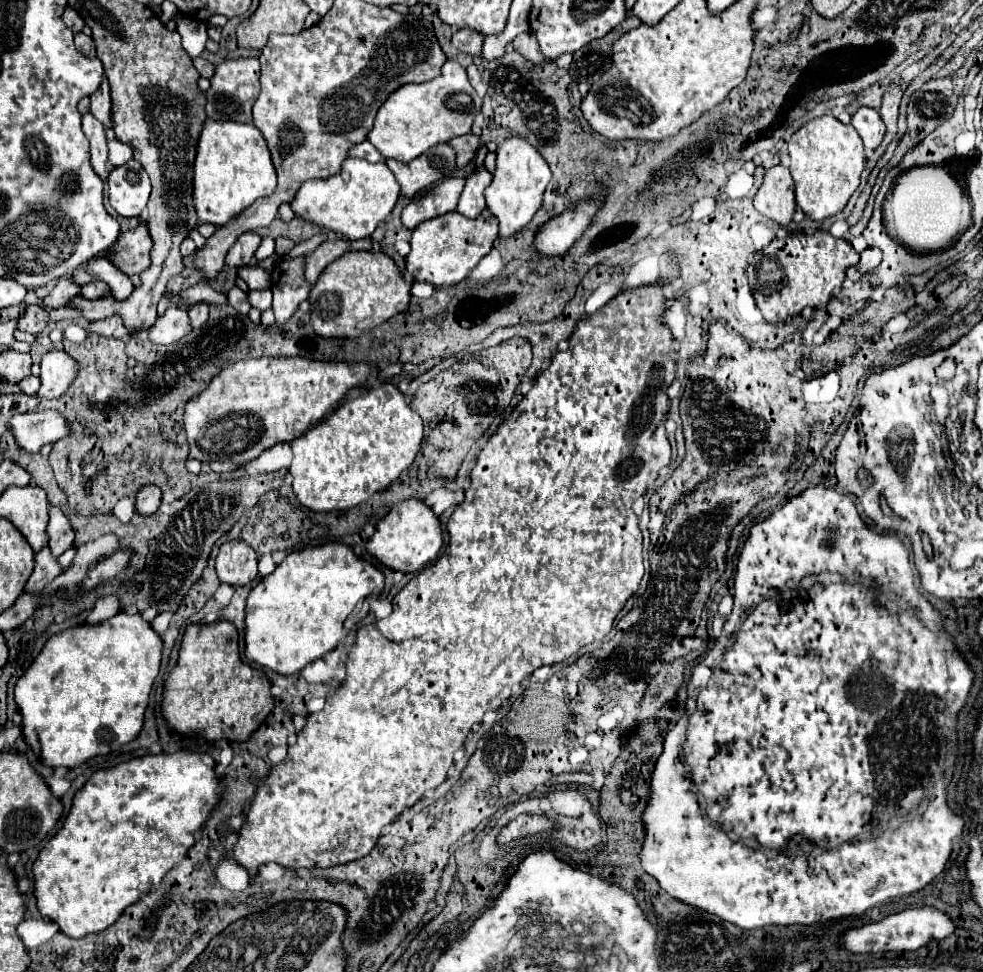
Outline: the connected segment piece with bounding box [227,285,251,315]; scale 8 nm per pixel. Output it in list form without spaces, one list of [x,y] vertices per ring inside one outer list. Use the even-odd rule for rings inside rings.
[[[235,285],[235,287],[229,289],[227,295],[229,295],[229,303],[231,303],[241,315],[247,315],[247,313],[249,313],[251,305],[247,303],[247,293],[245,293],[245,291],[241,291],[241,289]]]

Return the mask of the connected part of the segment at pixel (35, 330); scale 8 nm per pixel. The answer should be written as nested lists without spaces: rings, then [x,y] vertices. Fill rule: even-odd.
[[[29,305],[25,315],[19,319],[19,329],[31,335],[39,335],[49,323],[49,313],[41,305]]]

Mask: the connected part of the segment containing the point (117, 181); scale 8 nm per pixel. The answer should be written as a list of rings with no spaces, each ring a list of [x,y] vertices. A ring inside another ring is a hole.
[[[135,159],[115,167],[109,175],[109,203],[123,217],[141,217],[151,193],[151,181]]]

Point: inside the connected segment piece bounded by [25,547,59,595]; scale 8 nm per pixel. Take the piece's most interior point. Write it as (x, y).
(46, 569)

